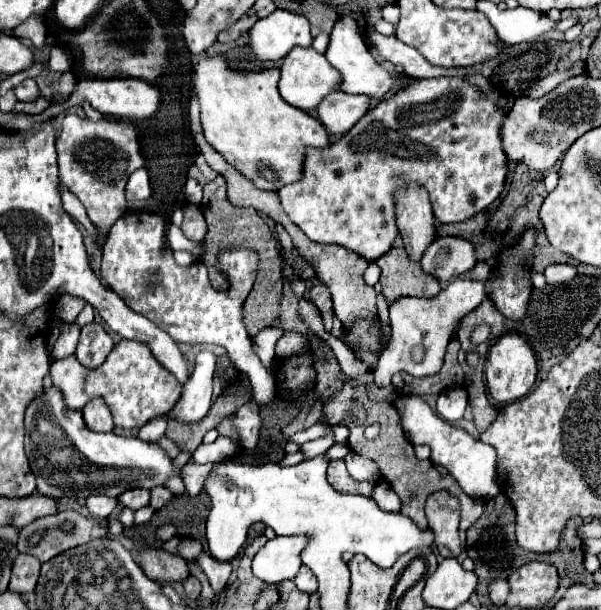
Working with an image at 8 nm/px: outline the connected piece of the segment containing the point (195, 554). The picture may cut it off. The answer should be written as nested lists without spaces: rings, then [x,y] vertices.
[[[182,539],[178,551],[180,551],[180,555],[182,555],[184,559],[190,561],[190,559],[198,559],[198,557],[200,557],[202,545],[200,545],[198,541],[194,541],[194,539]]]

